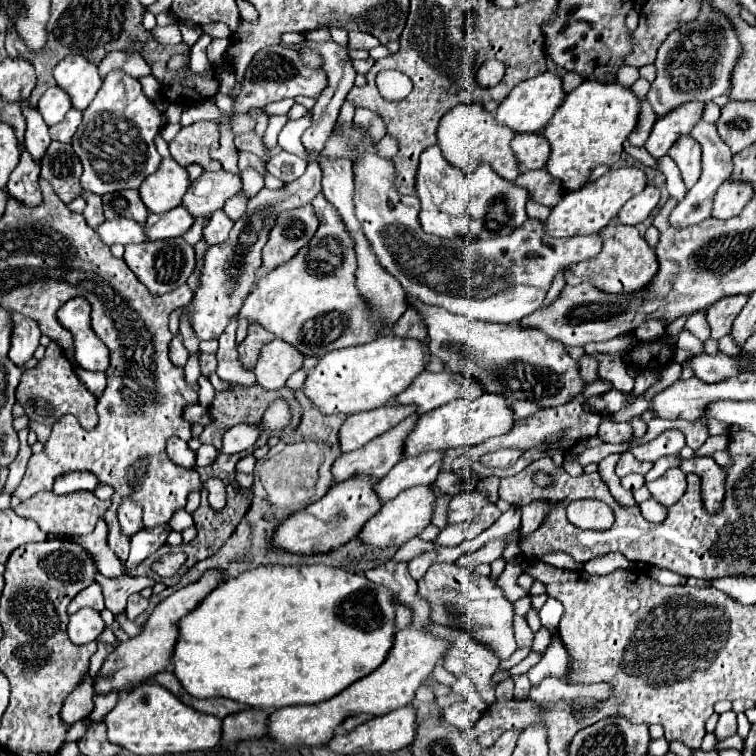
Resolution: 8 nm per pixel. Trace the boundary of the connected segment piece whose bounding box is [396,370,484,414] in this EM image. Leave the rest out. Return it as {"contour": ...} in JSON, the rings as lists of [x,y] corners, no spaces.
{"contour":[[[422,372],[396,400],[400,404],[416,404],[418,412],[426,414],[438,406],[444,406],[456,398],[480,398],[484,394],[482,384],[468,376],[458,376],[458,372]]]}

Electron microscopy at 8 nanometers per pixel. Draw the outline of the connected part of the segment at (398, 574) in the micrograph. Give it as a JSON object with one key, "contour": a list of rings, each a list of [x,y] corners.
{"contour":[[[388,562],[384,566],[368,570],[366,578],[394,590],[398,602],[402,602],[406,608],[412,610],[410,626],[396,632],[394,646],[392,646],[388,658],[384,660],[384,664],[376,672],[368,674],[366,678],[356,680],[352,686],[342,690],[338,696],[334,696],[322,704],[290,706],[290,708],[276,710],[274,716],[270,716],[270,724],[268,724],[268,736],[272,736],[276,742],[286,744],[286,746],[292,746],[292,744],[318,746],[318,744],[328,742],[334,734],[334,728],[348,716],[354,716],[360,712],[368,712],[372,716],[378,716],[378,714],[388,714],[392,710],[412,704],[416,690],[432,676],[432,672],[434,672],[436,664],[442,660],[444,652],[450,650],[448,640],[434,636],[430,632],[430,626],[432,626],[430,604],[426,604],[426,600],[422,600],[422,596],[418,596],[418,584],[408,574],[406,564]]]}

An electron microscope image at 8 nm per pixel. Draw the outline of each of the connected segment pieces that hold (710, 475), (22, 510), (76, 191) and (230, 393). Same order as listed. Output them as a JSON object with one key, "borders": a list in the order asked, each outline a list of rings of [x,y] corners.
{"borders":[[[[700,456],[682,460],[680,470],[684,474],[694,472],[702,478],[704,505],[711,514],[718,512],[722,508],[722,498],[724,498],[724,476],[726,476],[724,470],[712,458],[700,458]]],[[[40,492],[34,494],[30,500],[20,502],[14,512],[22,518],[34,520],[46,534],[58,534],[58,536],[82,536],[90,534],[94,530],[94,524],[104,516],[104,512],[110,508],[110,500],[100,500],[94,496],[94,492],[74,492],[68,496],[58,496],[54,492]]],[[[54,140],[48,146],[46,156],[42,158],[40,176],[52,184],[54,192],[64,204],[70,204],[74,198],[78,198],[82,192],[80,186],[82,164],[76,152],[72,150],[72,144],[62,144]]],[[[232,382],[228,390],[216,392],[216,396],[214,396],[210,408],[208,408],[208,412],[210,412],[212,418],[214,418],[214,422],[204,428],[204,432],[200,434],[200,440],[202,440],[204,444],[214,444],[216,448],[222,448],[222,436],[224,436],[226,430],[230,430],[230,428],[236,426],[236,424],[258,424],[260,418],[262,418],[262,414],[264,414],[264,410],[268,408],[268,404],[270,404],[274,398],[294,400],[294,390],[286,386],[286,388],[278,390],[278,392],[266,392],[257,382],[255,382],[254,386],[250,386],[250,388]]]]}

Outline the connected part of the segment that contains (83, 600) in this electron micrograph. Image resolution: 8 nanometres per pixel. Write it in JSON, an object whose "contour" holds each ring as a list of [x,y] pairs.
{"contour":[[[94,582],[92,586],[88,586],[86,590],[82,590],[68,606],[68,614],[78,612],[80,608],[94,608],[96,612],[102,612],[104,606],[104,596],[102,596],[102,588],[98,582]]]}

